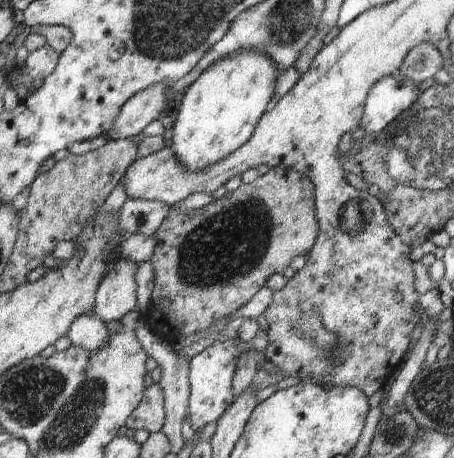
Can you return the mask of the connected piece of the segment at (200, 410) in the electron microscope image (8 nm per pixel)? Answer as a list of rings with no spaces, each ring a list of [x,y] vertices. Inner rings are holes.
[[[235,340],[217,341],[212,346],[199,352],[189,362],[189,407],[188,418],[194,430],[204,428],[207,424],[218,421],[234,402],[231,380],[235,374],[235,366],[242,354]]]

